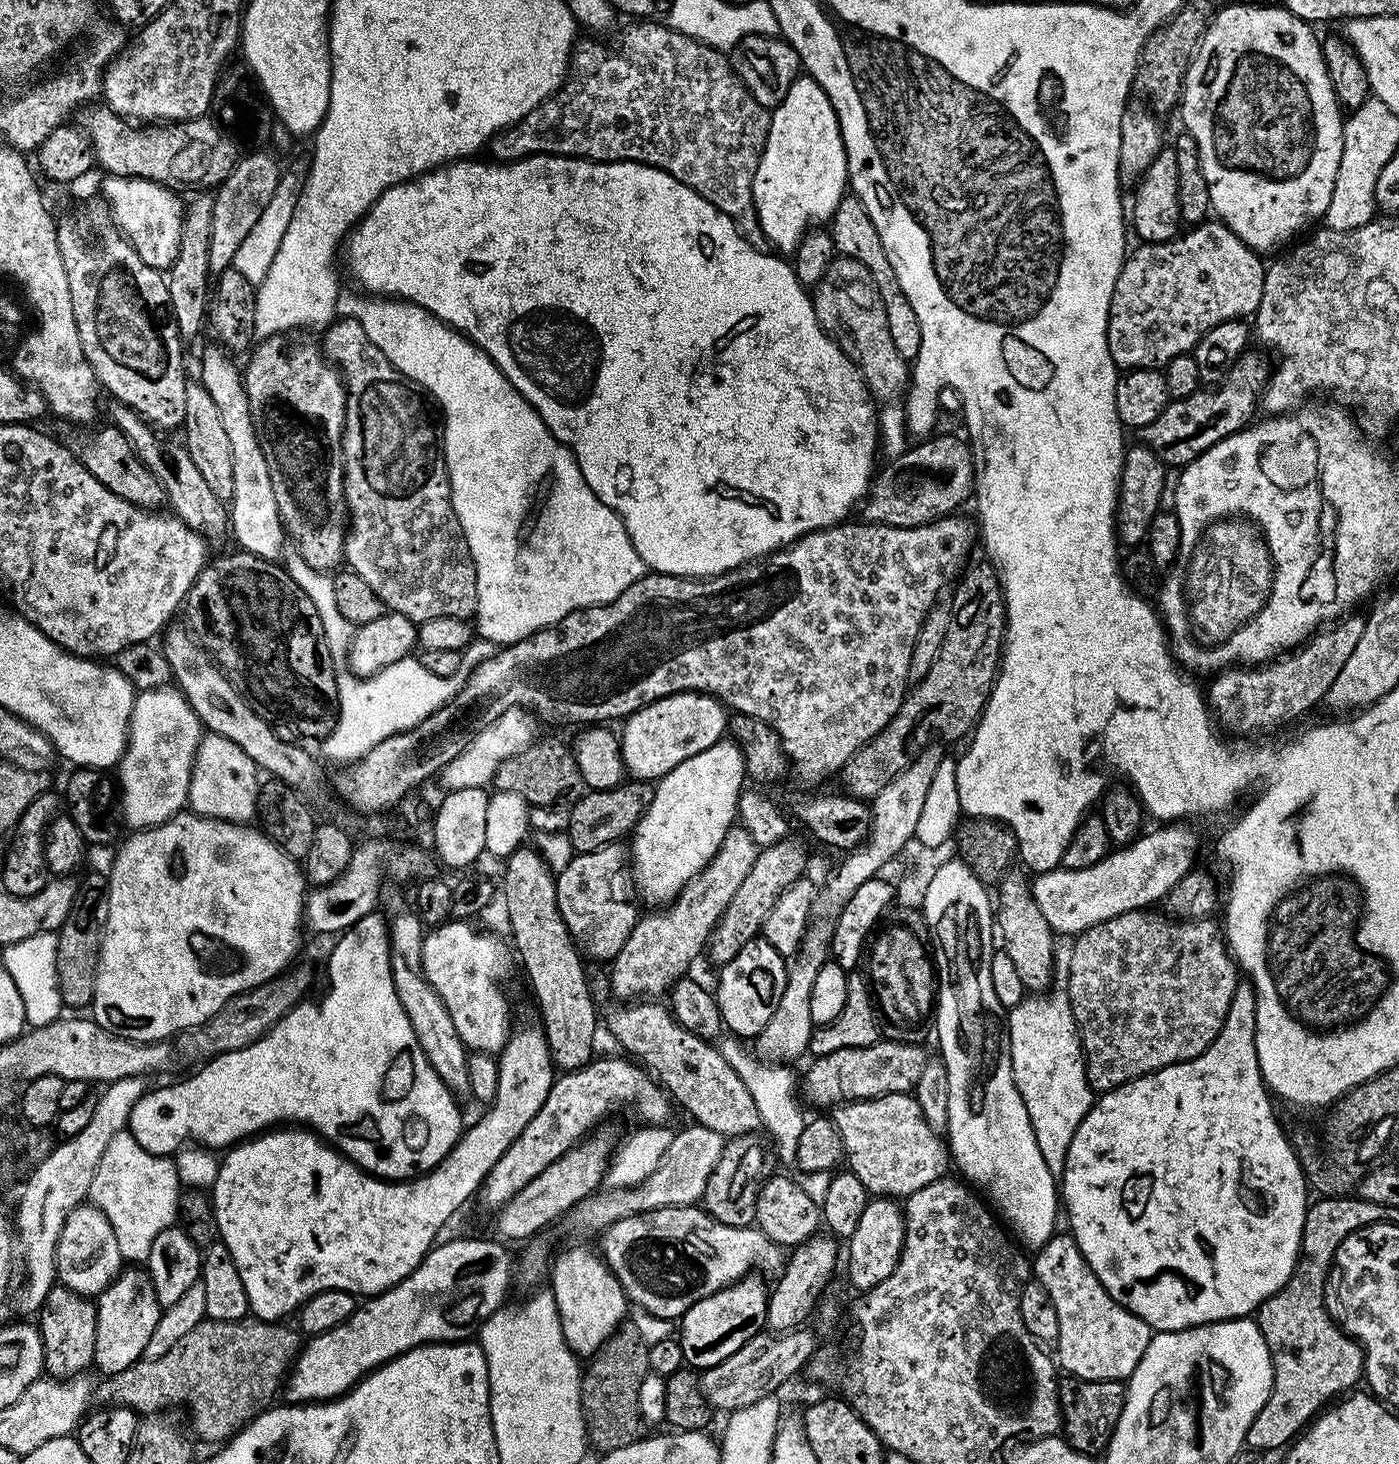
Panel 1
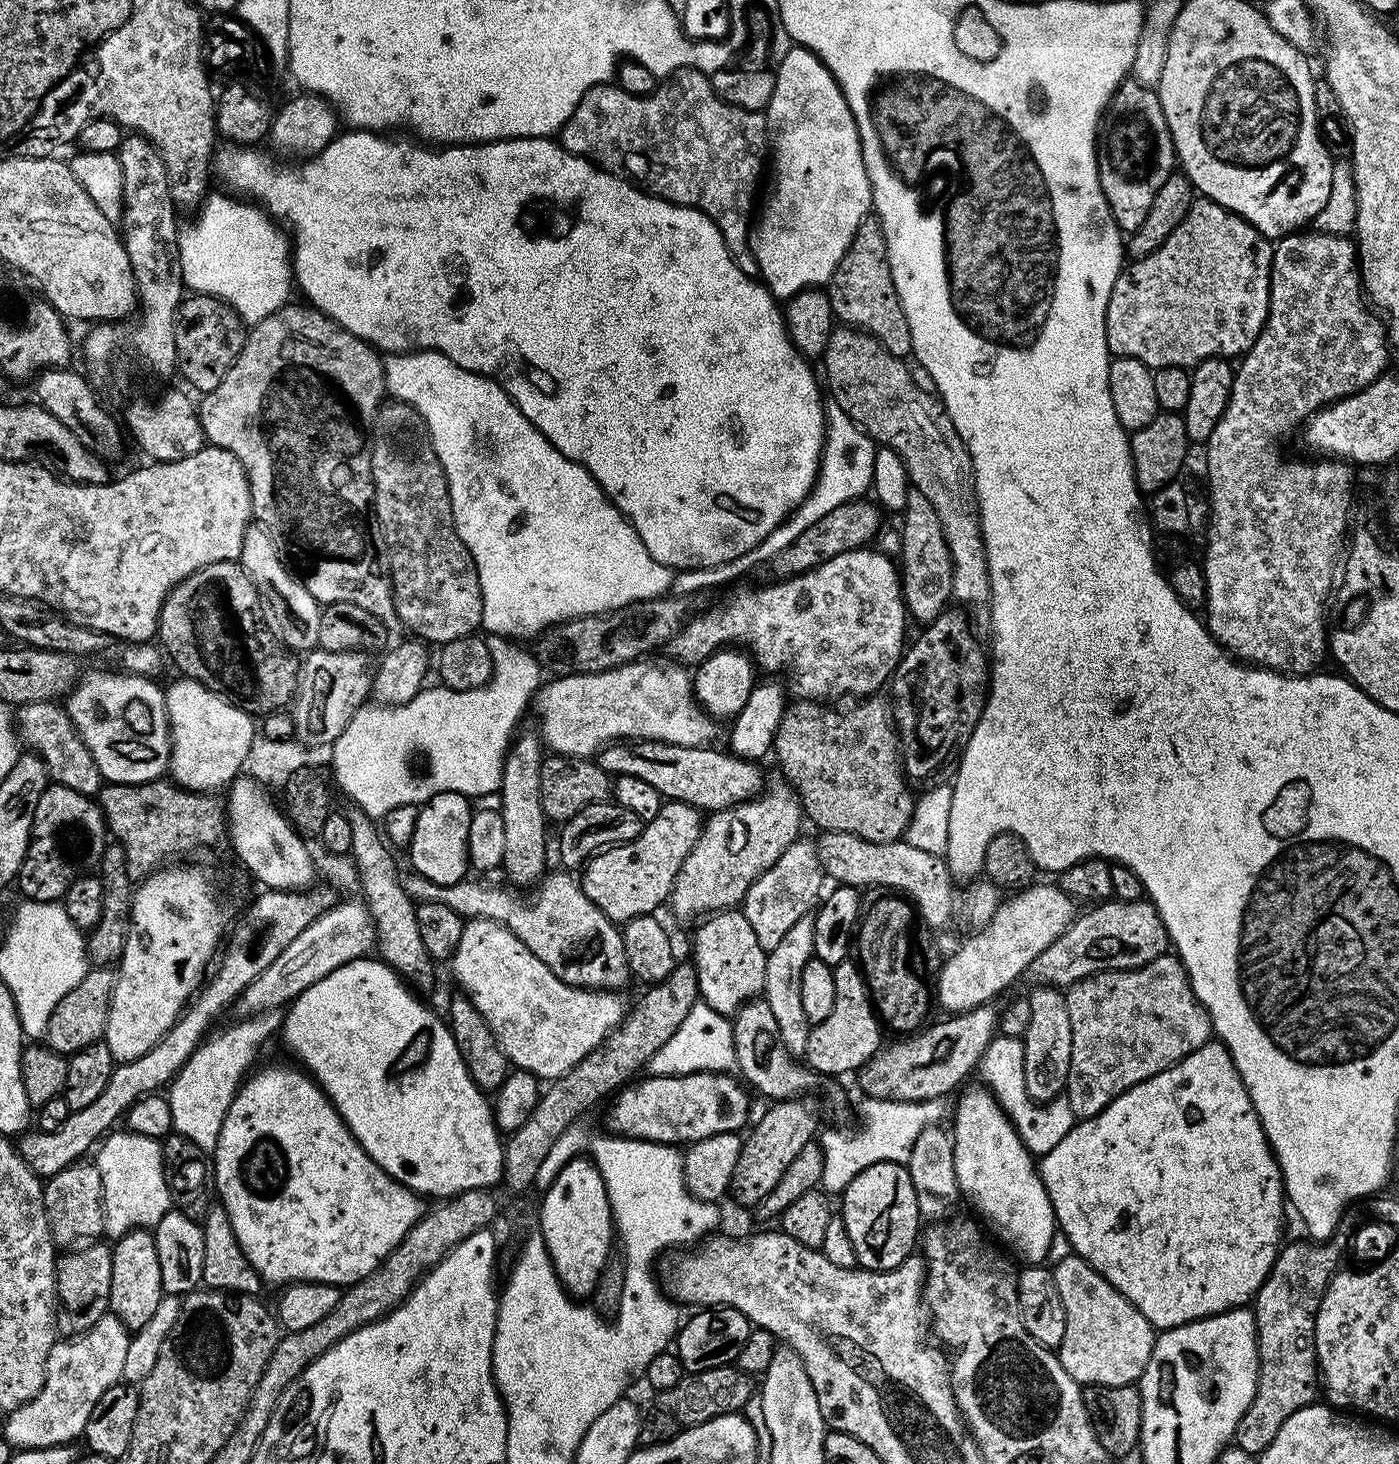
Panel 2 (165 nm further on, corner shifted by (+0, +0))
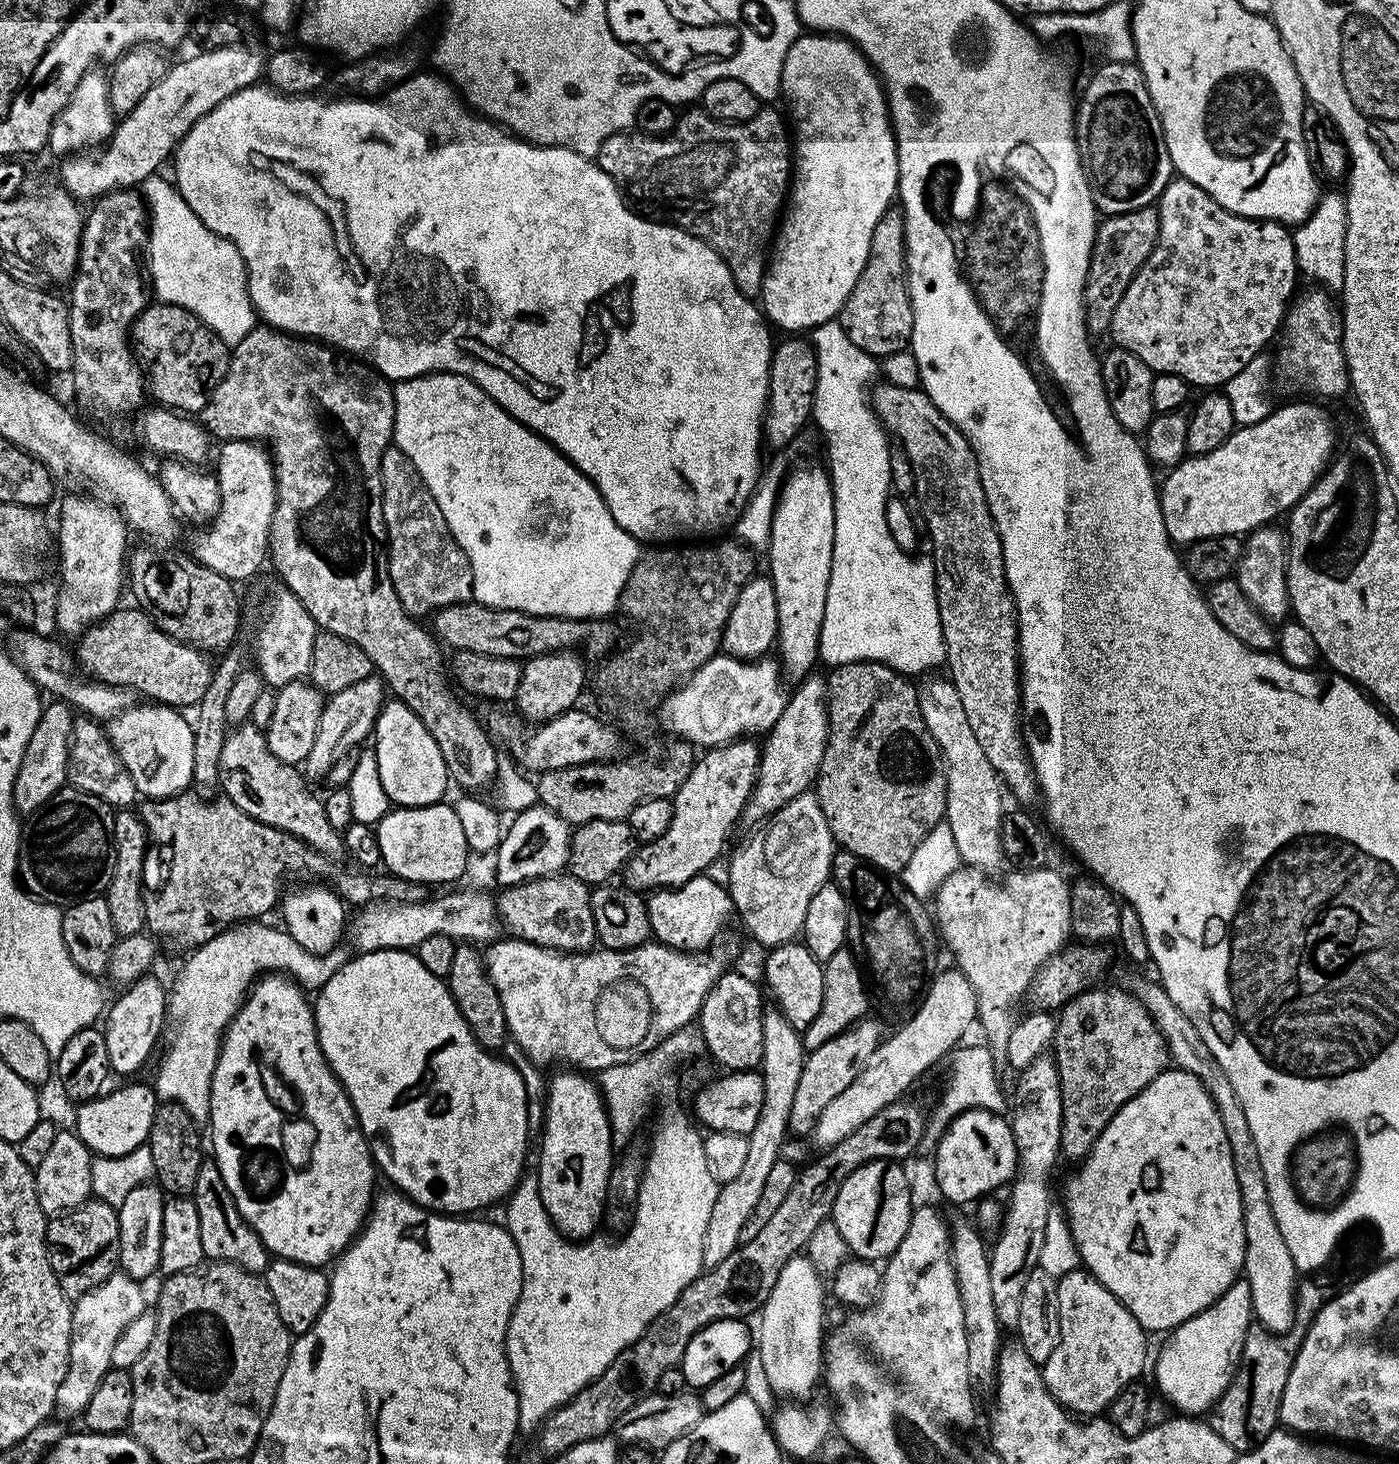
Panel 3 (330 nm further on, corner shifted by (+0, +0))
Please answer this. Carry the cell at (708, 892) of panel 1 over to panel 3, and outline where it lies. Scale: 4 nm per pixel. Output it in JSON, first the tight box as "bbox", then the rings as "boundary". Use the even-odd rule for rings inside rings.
{"bbox":[743,674,828,825],"boundary":[[[809,674],[788,697],[788,705],[782,710],[778,722],[768,729],[760,749],[760,769],[756,785],[744,808],[743,823],[759,825],[786,806],[794,798],[809,791],[820,773],[820,763],[828,745],[828,686],[823,675]]]}

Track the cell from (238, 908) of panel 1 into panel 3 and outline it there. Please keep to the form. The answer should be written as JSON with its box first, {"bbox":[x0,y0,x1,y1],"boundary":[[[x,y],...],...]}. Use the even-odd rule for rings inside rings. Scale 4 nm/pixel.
{"bbox":[102,978,166,1073],"boundary":[[[141,978],[135,984],[127,985],[116,1000],[116,1005],[106,1012],[108,1025],[102,1031],[106,1038],[108,1067],[113,1073],[136,1072],[152,1056],[156,1048],[156,1039],[166,1024],[166,988],[156,980]]]}

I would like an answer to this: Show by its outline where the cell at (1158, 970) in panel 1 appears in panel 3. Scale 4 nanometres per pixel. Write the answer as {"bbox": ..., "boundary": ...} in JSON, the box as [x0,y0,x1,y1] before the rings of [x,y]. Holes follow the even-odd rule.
{"bbox":[1054,987,1170,1157],"boundary":[[[1093,987],[1073,996],[1058,1012],[1054,1055],[1062,1090],[1060,1151],[1065,1157],[1087,1156],[1116,1111],[1126,1102],[1130,1102],[1130,1098],[1134,1098],[1150,1082],[1154,1082],[1154,1078],[1158,1078],[1158,1074],[1165,1071],[1170,1064],[1168,1043],[1164,1041],[1163,1034],[1153,1022],[1146,1006],[1131,992],[1120,988]]]}

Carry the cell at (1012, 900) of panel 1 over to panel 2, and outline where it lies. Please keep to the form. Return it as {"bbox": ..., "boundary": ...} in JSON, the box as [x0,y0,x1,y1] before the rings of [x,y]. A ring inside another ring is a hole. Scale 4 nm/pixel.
{"bbox":[1022,986,1074,1102],"boundary":[[[1036,986],[1033,989],[1026,996],[1030,1002],[1030,1026],[1022,1037],[1026,1090],[1030,1099],[1047,1102],[1057,1099],[1067,1089],[1070,1050],[1074,1050],[1074,1030],[1070,1030],[1070,1010],[1066,1010],[1064,992],[1051,986]]]}

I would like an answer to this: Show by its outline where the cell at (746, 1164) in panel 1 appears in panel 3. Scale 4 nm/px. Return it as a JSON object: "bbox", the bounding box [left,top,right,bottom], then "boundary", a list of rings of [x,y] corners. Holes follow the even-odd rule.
{"bbox":[788,1018,886,1137],"boundary":[[[865,1018],[856,1024],[851,1024],[838,1038],[832,1038],[830,1042],[822,1042],[822,1046],[811,1049],[805,1055],[802,1066],[802,1078],[798,1078],[798,1090],[794,1090],[794,1106],[790,1106],[790,1118],[788,1119],[788,1131],[793,1137],[811,1137],[816,1130],[818,1118],[822,1118],[822,1110],[862,1074],[866,1062],[870,1062],[870,1054],[885,1039],[886,1031],[876,1020]]]}

